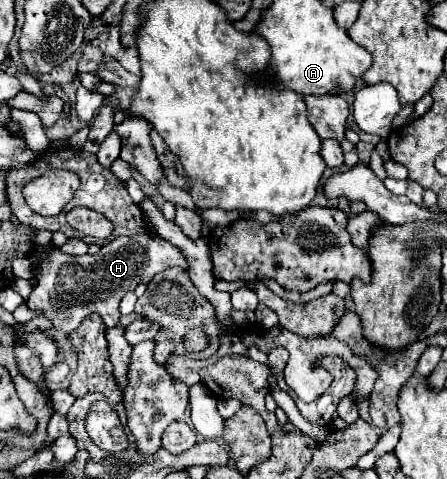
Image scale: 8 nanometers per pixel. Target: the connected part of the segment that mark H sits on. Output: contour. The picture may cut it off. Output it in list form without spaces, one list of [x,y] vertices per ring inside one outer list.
[[[152,231],[134,237],[116,237],[100,247],[96,255],[66,255],[58,247],[46,253],[46,259],[36,267],[36,285],[26,301],[30,309],[44,311],[54,327],[62,333],[72,333],[86,315],[98,313],[106,327],[116,327],[120,319],[118,303],[124,293],[134,291],[140,283],[150,279],[168,267],[188,267],[184,255],[170,243],[162,241]]]

